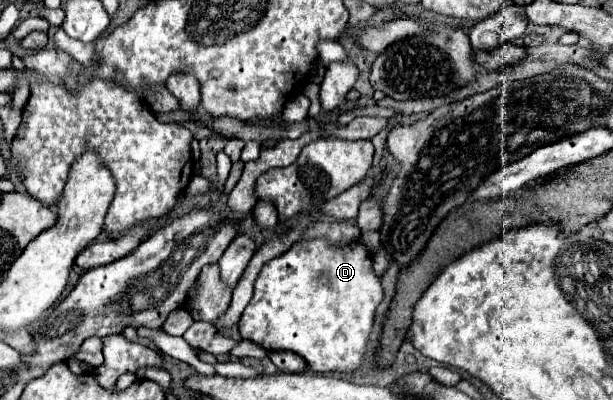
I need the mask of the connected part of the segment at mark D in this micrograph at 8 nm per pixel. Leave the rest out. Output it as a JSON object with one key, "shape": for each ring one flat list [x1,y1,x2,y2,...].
{"shape":[[318,238,318,240,310,240,310,242,298,242,294,244,288,252,272,258,270,262,266,262,254,282,254,296,250,300,250,304,246,306,246,310,242,312,242,318,240,318,240,336,246,338,246,340,252,340,256,344,260,344,264,350,268,352,278,352,278,350,288,350,288,352,294,352,298,356,302,356,308,364,308,368,316,374,326,374,326,372,356,372,362,362,364,362,364,356,366,356,366,346,368,346,368,338,370,338,370,332,372,332,372,324,374,324,374,316,376,316,376,308,378,304,382,302,384,298,384,292,382,292,382,286,380,286,380,280,378,276,374,274,372,270,372,254,356,240,352,242,350,246,346,248,332,248,324,238]]}

